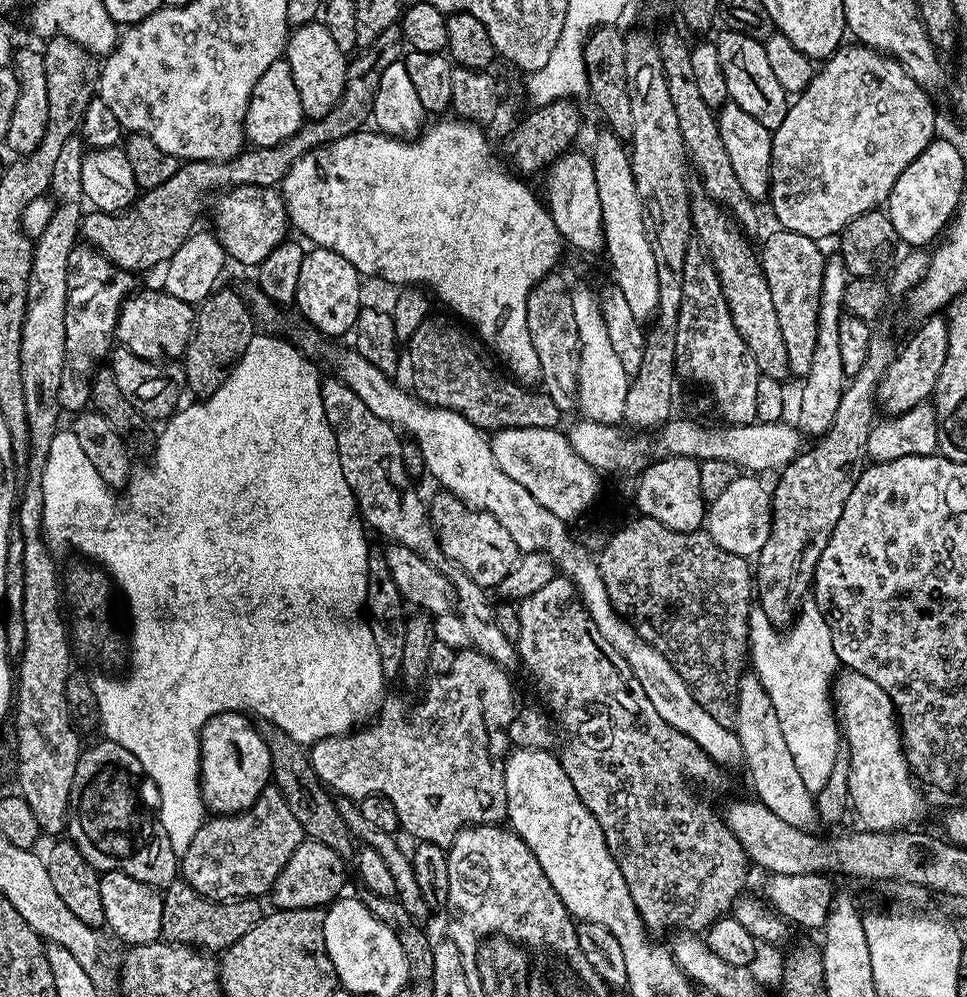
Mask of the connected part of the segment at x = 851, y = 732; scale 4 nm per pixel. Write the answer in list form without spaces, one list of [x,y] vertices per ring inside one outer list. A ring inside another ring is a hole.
[[[847,670],[835,677],[832,685],[832,702],[836,710],[836,719],[842,733],[842,740],[850,752],[849,801],[851,807],[860,815],[860,820],[869,832],[891,832],[904,830],[924,812],[924,800],[920,797],[917,781],[908,767],[904,756],[904,742],[900,739],[900,726],[896,719],[896,708],[890,702],[890,694],[870,682],[866,674]]]

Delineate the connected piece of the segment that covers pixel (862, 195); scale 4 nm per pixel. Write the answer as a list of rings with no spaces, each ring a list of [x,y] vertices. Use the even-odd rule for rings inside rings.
[[[841,46],[819,65],[818,71],[813,75],[812,81],[806,86],[804,92],[799,93],[789,103],[786,118],[782,118],[782,126],[778,126],[772,132],[772,186],[770,189],[770,201],[772,200],[772,212],[776,215],[776,220],[781,229],[794,234],[806,234],[806,238],[817,242],[824,242],[827,236],[835,237],[844,231],[858,214],[866,214],[879,209],[887,201],[890,190],[894,190],[894,182],[898,182],[898,174],[926,150],[926,146],[931,144],[936,132],[936,108],[932,105],[929,93],[923,86],[916,84],[914,78],[905,68],[893,60],[891,56],[876,51],[875,48],[867,46],[855,46],[856,48],[847,48]]]

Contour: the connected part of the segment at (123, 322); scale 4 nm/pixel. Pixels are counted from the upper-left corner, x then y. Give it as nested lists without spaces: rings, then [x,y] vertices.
[[[163,290],[138,292],[129,295],[120,307],[120,317],[116,323],[116,340],[123,347],[138,354],[138,358],[161,362],[179,361],[188,349],[192,333],[196,330],[197,309]]]

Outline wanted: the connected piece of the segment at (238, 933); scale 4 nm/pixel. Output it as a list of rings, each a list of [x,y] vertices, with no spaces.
[[[182,878],[176,879],[166,889],[163,898],[161,937],[165,941],[187,944],[197,950],[207,950],[212,954],[219,953],[234,942],[238,942],[238,938],[246,934],[246,930],[254,930],[254,926],[260,921],[262,915],[259,899],[245,898],[223,902],[207,900],[205,896],[195,892]]]

